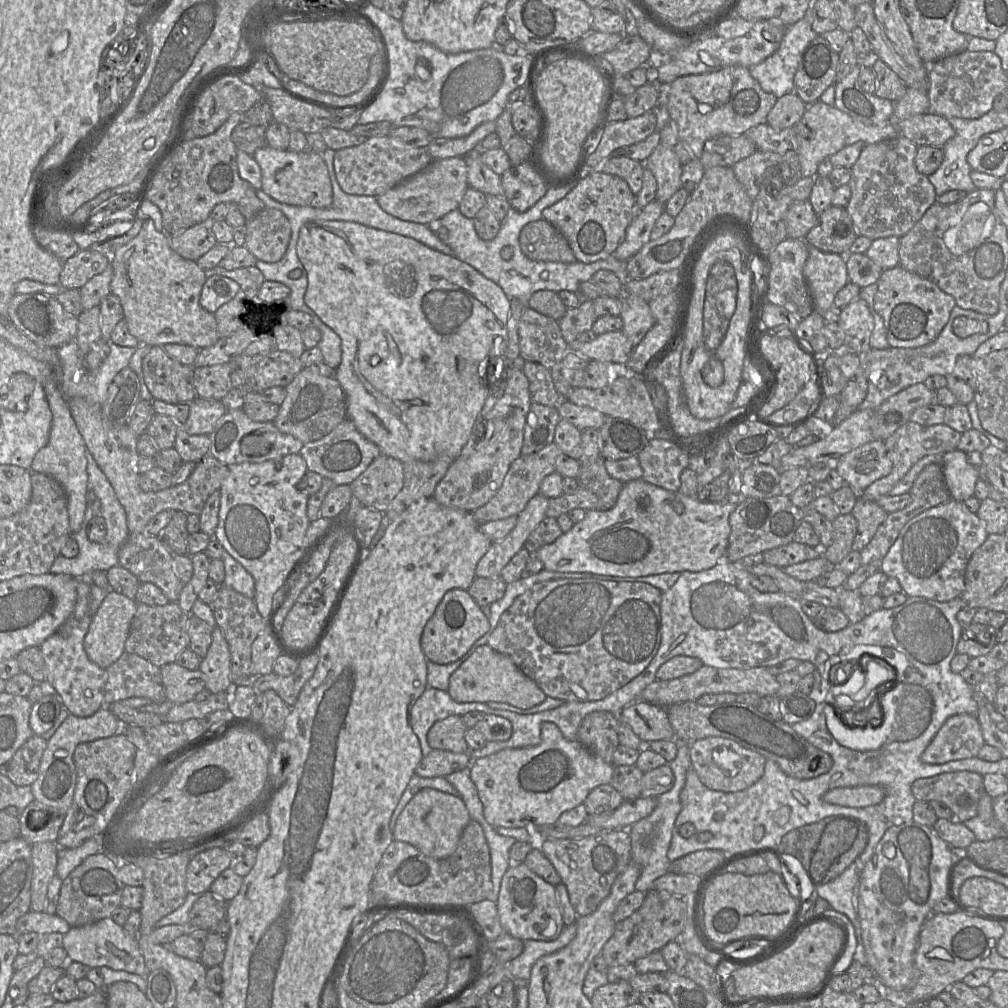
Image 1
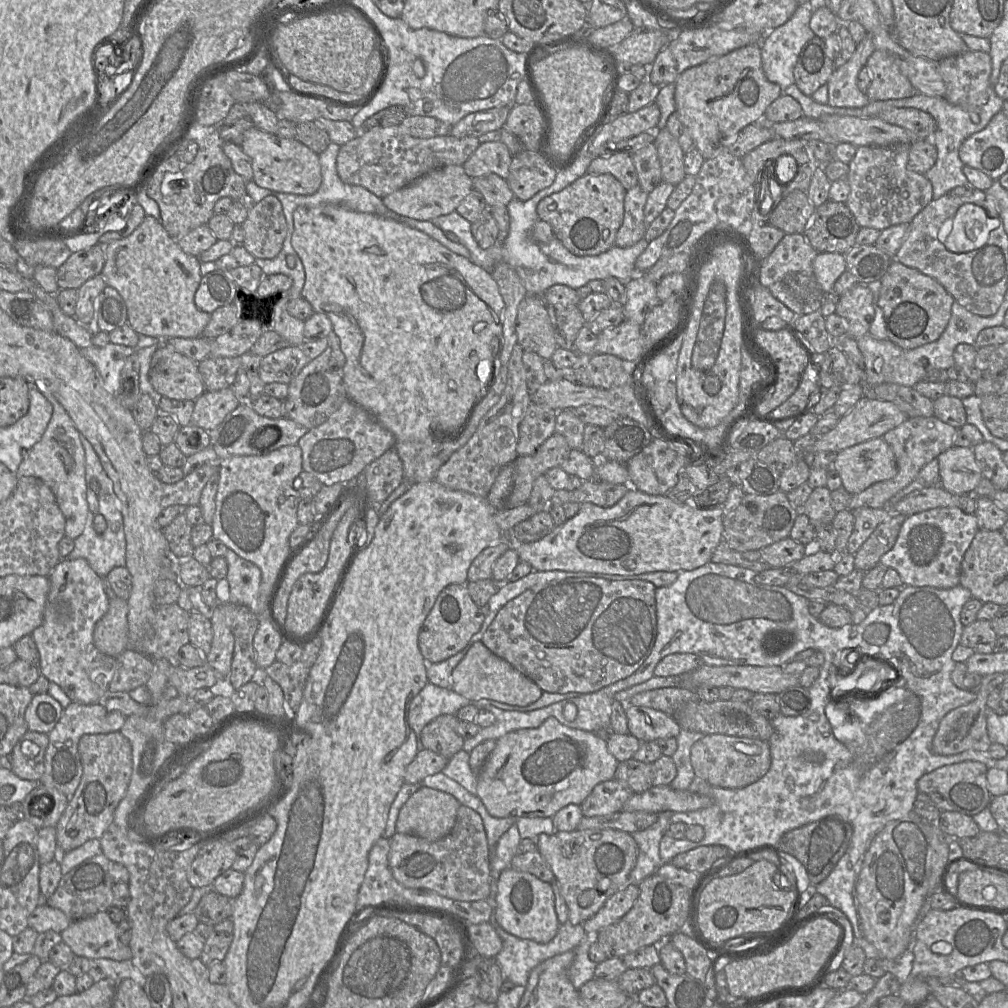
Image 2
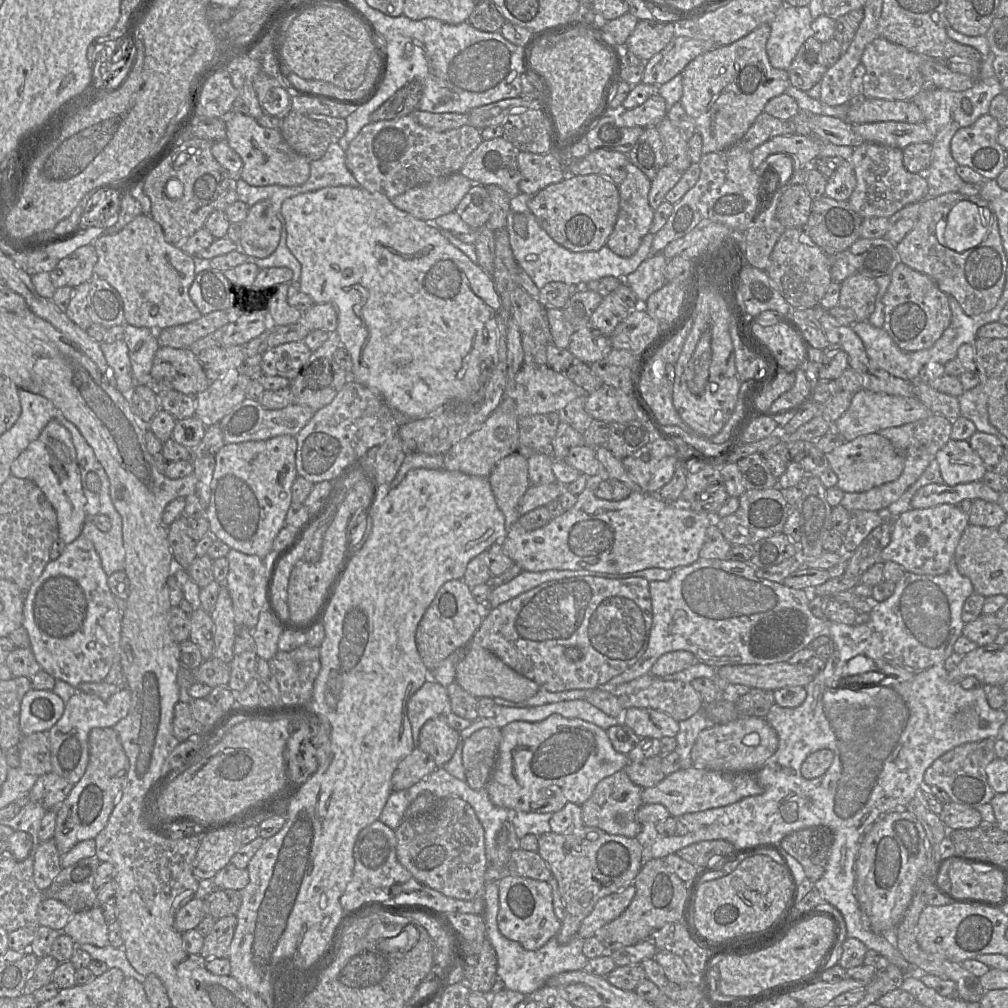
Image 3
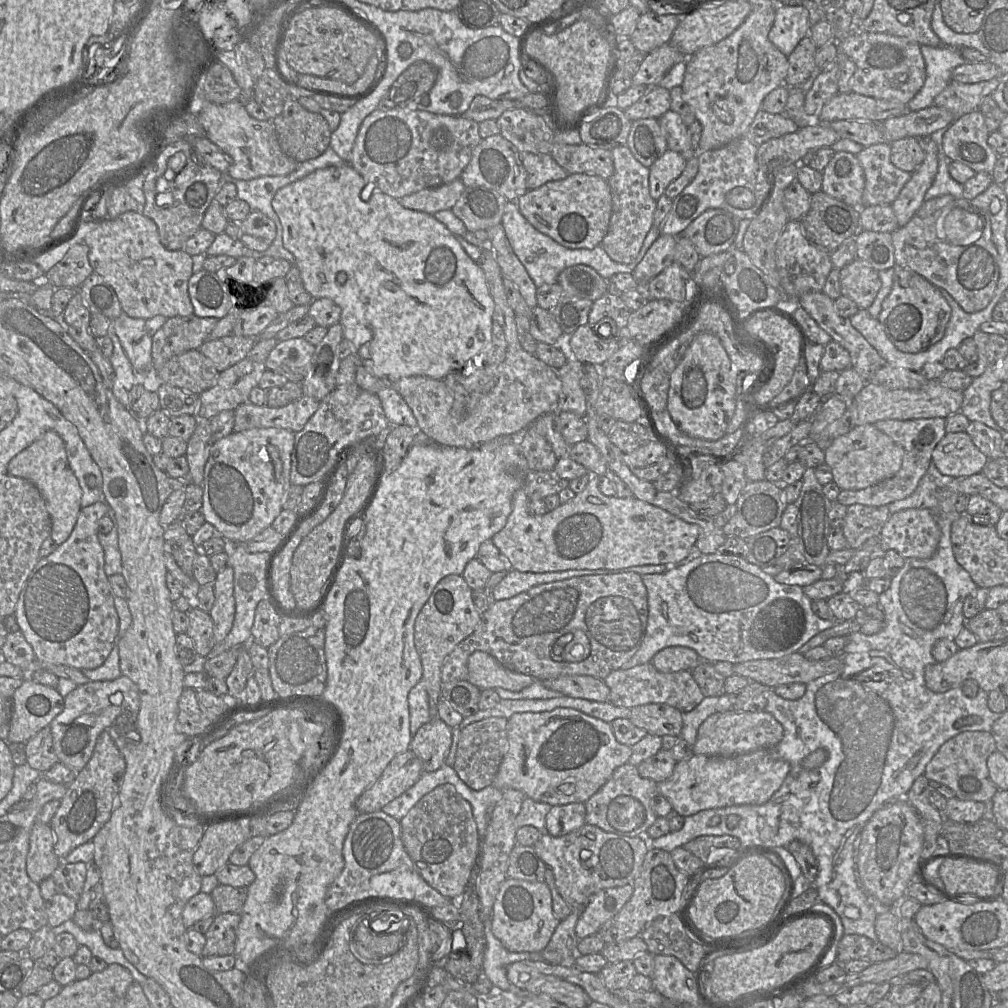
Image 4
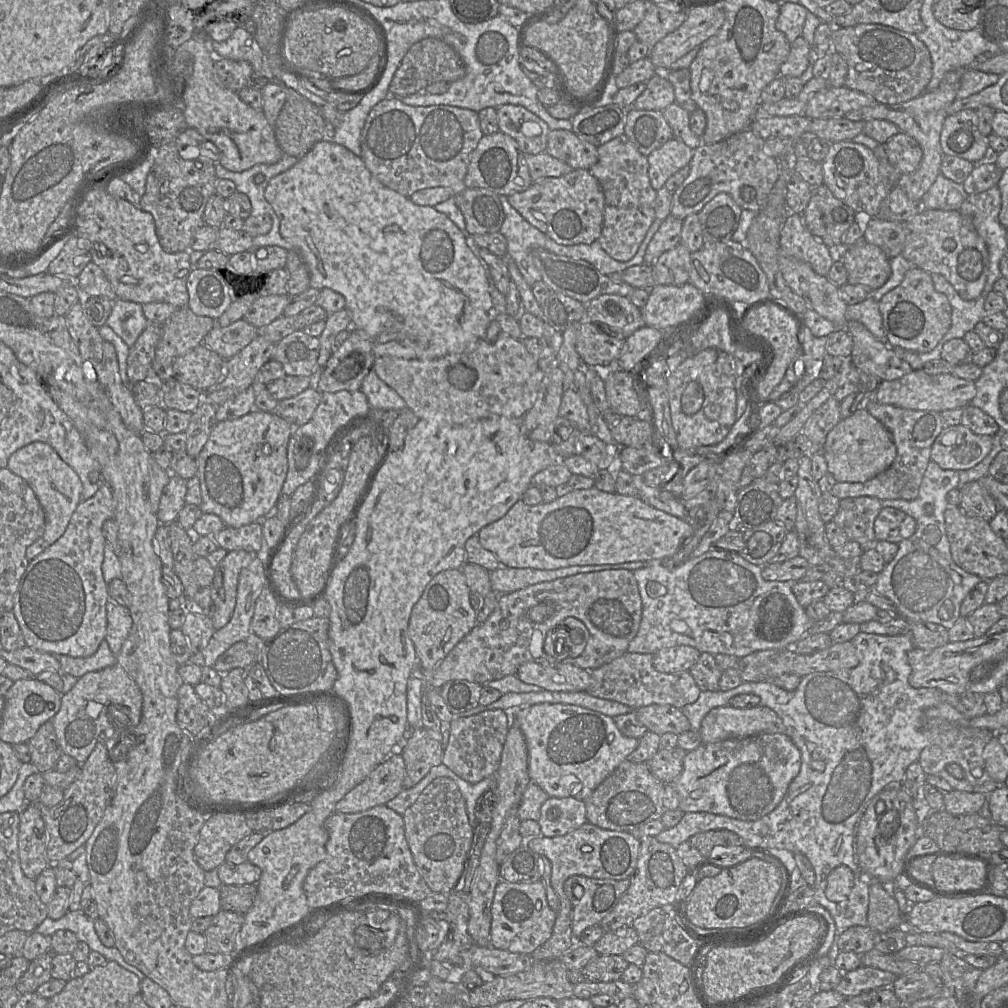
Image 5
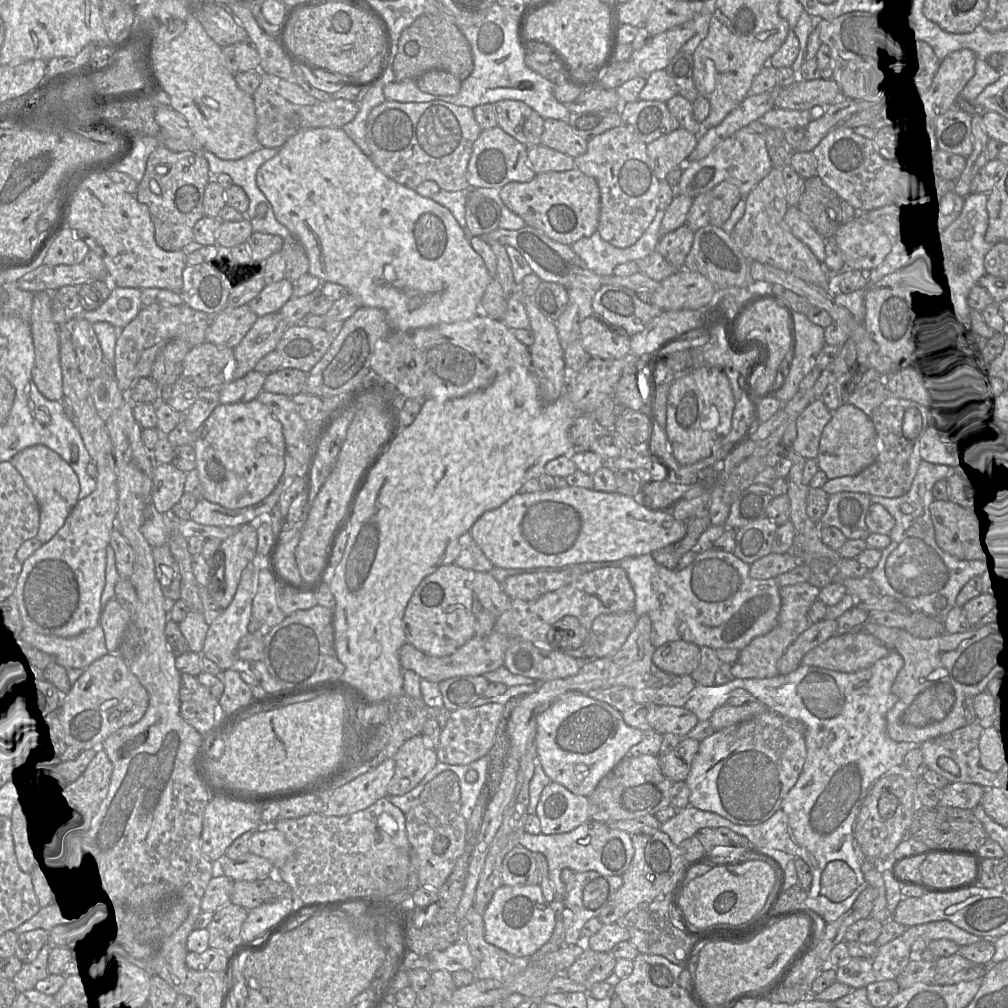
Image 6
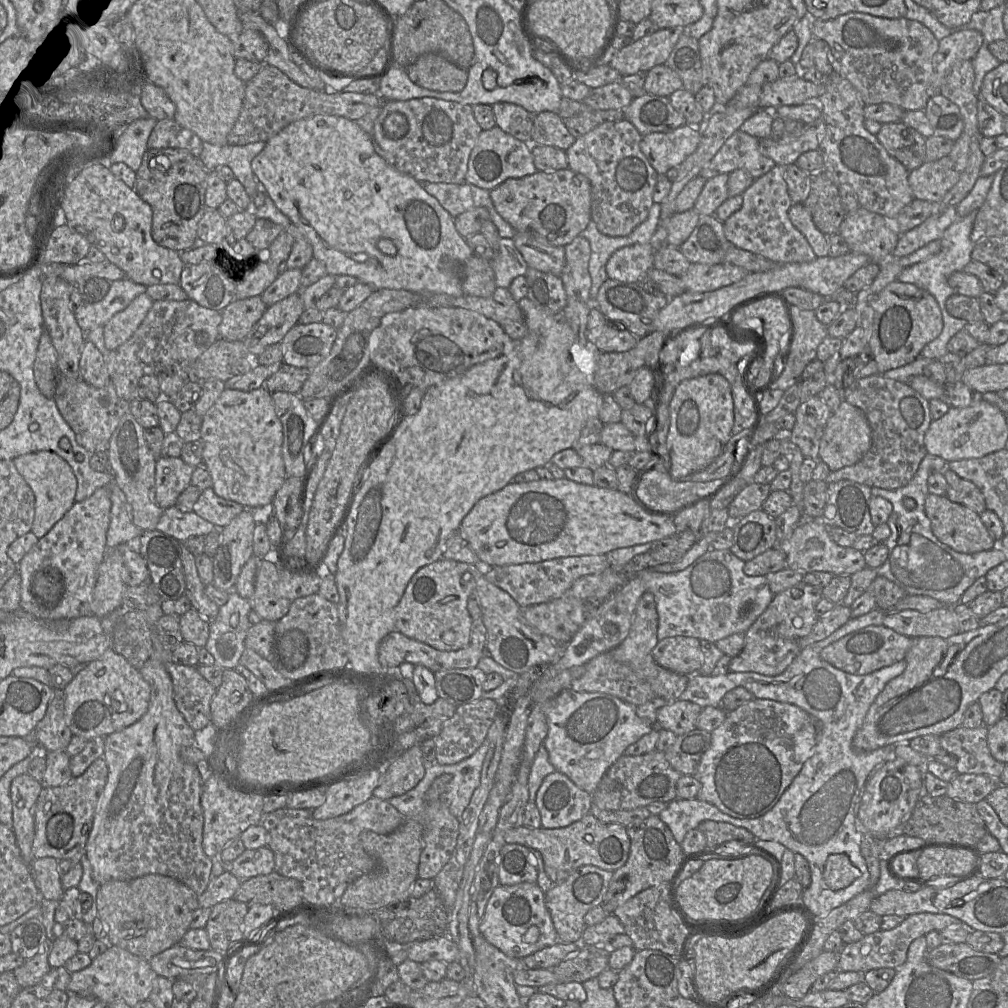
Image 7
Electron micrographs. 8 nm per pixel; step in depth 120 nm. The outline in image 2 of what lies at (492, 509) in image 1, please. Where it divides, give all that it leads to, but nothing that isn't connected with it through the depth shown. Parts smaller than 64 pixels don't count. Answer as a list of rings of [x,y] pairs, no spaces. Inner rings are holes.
[[[555,432],[533,455],[518,456],[514,461],[515,480],[504,508],[511,509],[528,503],[535,480],[554,467],[560,467],[571,448],[565,437]]]

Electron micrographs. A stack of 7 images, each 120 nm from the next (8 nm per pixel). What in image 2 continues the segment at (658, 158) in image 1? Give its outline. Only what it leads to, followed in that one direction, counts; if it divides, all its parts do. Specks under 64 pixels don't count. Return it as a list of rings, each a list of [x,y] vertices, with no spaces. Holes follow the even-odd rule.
[[[665,128],[655,132],[654,145],[657,149],[661,165],[662,181],[674,186],[679,184],[686,176],[684,171],[684,155],[677,139]]]

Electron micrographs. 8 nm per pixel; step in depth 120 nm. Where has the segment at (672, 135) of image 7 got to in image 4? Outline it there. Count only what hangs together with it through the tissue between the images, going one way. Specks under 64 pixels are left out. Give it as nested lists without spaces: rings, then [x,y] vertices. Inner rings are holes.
[[[667,149],[649,167],[649,190],[654,200],[658,200],[664,194],[666,187],[681,175],[686,162],[679,153]]]

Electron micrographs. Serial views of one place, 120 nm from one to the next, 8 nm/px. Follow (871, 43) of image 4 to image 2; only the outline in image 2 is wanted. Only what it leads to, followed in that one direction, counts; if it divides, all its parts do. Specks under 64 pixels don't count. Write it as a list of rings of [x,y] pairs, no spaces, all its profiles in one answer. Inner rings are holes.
[[[875,49],[866,67],[870,72],[870,85],[865,94],[870,101],[901,99],[918,93],[886,52]]]

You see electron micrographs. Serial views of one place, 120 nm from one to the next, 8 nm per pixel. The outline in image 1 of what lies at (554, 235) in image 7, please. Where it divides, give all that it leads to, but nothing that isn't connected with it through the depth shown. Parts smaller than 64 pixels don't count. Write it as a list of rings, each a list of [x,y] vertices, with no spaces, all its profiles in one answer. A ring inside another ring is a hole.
[[[588,171],[564,198],[545,208],[542,217],[566,238],[578,261],[592,263],[613,254],[636,214],[636,196],[625,180],[602,171]]]

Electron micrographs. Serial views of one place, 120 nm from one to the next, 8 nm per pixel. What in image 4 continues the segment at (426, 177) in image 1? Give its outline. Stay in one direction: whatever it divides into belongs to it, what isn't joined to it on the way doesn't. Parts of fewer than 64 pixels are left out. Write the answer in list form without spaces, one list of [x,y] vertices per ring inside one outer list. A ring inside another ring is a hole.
[[[458,178],[439,187],[422,189],[398,201],[407,209],[433,215],[438,211],[452,209],[464,189],[462,180]]]

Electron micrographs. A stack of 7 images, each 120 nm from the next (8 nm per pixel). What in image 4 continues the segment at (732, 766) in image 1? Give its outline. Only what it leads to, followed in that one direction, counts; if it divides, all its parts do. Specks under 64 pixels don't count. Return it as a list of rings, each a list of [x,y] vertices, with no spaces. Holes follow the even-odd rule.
[[[729,710],[709,716],[698,728],[692,754],[732,756],[760,748],[774,748],[783,737],[783,727],[766,711],[747,712]]]

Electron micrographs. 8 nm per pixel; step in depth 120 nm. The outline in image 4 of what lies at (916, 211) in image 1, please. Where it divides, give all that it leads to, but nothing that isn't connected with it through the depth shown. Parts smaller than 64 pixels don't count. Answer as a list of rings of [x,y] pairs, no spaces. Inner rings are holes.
[[[890,144],[870,145],[856,155],[865,178],[863,206],[891,205],[911,177],[910,172],[892,164]]]

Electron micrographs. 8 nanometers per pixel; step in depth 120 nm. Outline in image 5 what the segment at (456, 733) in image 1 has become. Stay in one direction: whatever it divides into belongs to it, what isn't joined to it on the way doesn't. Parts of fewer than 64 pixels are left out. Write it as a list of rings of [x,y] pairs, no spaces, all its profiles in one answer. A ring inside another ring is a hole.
[[[424,727],[414,729],[412,737],[402,750],[406,773],[403,789],[418,784],[432,767],[442,764],[444,747]]]

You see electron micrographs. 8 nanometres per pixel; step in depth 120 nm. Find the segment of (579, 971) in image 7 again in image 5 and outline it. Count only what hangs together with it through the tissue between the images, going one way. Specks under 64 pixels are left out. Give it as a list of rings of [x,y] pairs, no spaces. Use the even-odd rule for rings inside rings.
[[[597,955],[580,971],[583,980],[613,982],[621,979],[628,963],[620,955]]]

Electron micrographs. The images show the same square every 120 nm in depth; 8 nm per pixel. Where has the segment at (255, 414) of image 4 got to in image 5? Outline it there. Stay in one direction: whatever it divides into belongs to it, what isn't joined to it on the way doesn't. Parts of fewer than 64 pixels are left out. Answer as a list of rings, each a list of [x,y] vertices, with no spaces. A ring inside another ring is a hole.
[[[309,387],[295,397],[279,401],[273,413],[294,427],[302,426],[312,418],[321,395],[317,389]]]

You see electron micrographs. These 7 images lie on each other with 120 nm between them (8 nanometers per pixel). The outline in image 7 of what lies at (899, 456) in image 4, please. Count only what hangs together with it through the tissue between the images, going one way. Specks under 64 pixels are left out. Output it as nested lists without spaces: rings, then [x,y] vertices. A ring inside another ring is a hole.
[[[844,399],[839,408],[832,412],[824,428],[819,447],[819,460],[823,461],[830,471],[858,462],[871,446],[871,429],[864,412]]]

